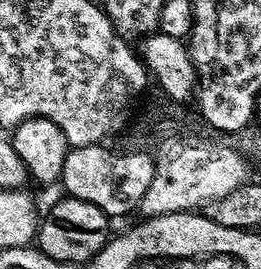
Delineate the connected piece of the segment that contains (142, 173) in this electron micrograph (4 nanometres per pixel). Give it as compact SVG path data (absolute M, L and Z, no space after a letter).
M106 145L71 146L65 156L65 168L61 186L66 193L77 200L85 200L89 204L97 204L109 216L127 214L138 207L141 196L149 188L149 180L153 180L155 162L150 153L122 152L114 154L114 149Z

